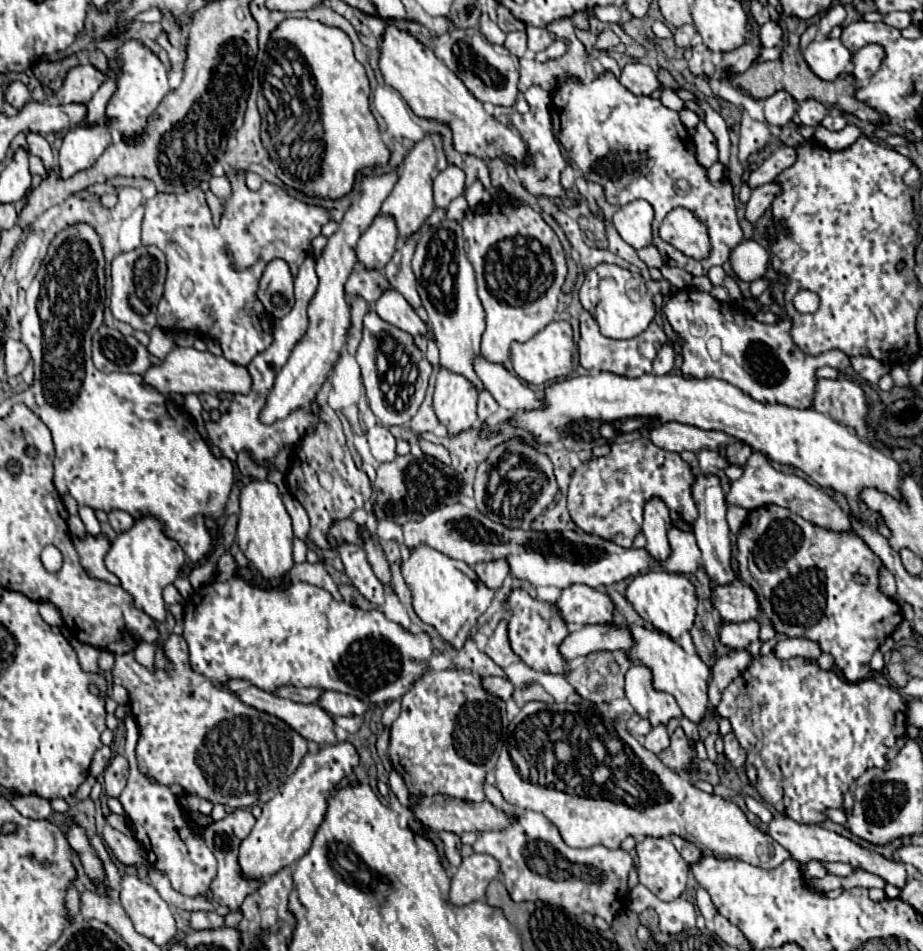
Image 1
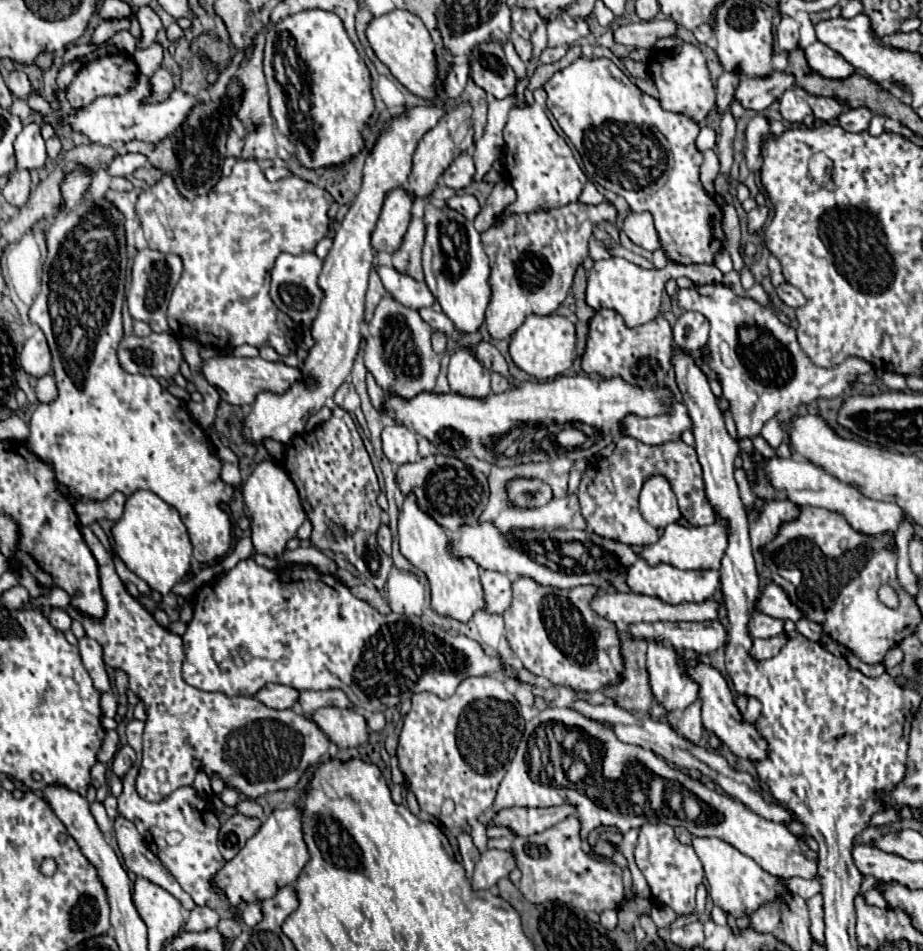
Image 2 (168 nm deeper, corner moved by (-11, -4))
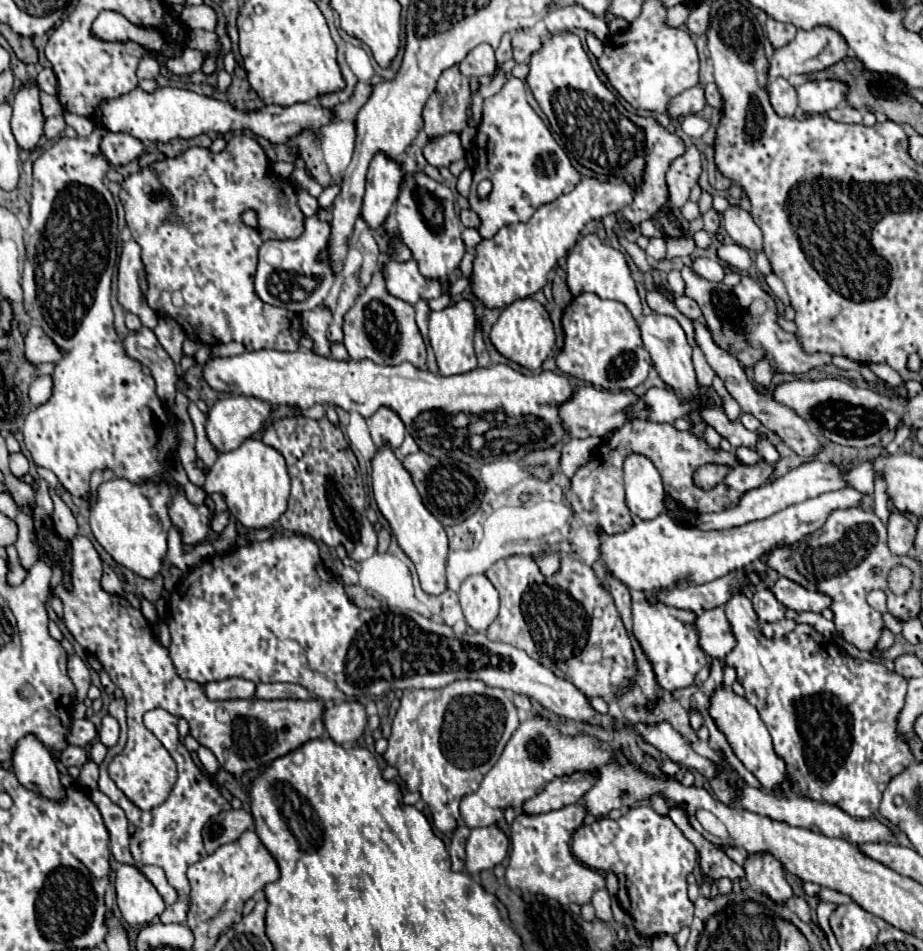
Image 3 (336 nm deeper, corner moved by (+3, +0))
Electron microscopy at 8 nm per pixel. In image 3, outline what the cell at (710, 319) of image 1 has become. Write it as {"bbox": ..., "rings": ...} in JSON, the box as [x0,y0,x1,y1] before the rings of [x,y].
{"bbox":[682,267,832,375],"rings":[[[692,267],[682,269],[682,279],[686,283],[684,295],[694,299],[700,309],[706,327],[712,333],[712,339],[718,347],[732,353],[740,365],[752,369],[762,357],[770,361],[774,373],[790,373],[790,375],[804,375],[816,367],[826,367],[832,363],[832,355],[828,353],[814,353],[806,355],[800,349],[794,333],[784,331],[778,325],[778,311],[774,299],[758,285],[758,281],[750,277],[742,277],[736,287],[726,287],[724,283],[710,283],[694,273]]]}

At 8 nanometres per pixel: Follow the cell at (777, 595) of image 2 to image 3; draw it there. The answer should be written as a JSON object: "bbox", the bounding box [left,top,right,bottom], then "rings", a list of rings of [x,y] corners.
{"bbox":[770,577,828,613],"rings":[[[780,577],[770,587],[770,591],[786,609],[794,609],[796,613],[802,613],[802,611],[820,613],[822,609],[828,607],[828,597],[824,597],[822,593],[808,593],[808,589],[796,585],[784,577]]]}

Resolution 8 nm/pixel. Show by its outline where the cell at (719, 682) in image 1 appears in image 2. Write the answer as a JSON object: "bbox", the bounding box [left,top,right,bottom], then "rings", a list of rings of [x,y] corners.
{"bbox":[752,633,790,659],"rings":[[[780,633],[778,637],[770,637],[770,639],[754,639],[754,647],[752,647],[752,657],[754,659],[770,659],[774,657],[782,645],[786,645],[790,637],[786,633]]]}

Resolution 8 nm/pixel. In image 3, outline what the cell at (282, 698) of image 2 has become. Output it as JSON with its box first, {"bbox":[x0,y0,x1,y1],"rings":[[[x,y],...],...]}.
{"bbox":[204,677,256,699],"rings":[[[232,677],[228,681],[214,681],[212,685],[204,685],[204,691],[210,699],[252,699],[256,695],[256,685],[248,679],[238,679],[238,677]]]}

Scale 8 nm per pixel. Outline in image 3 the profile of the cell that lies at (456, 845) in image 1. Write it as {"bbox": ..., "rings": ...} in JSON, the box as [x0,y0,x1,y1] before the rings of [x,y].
{"bbox":[448,825,470,871],"rings":[[[460,825],[452,835],[452,845],[448,851],[450,851],[454,871],[464,871],[464,847],[466,847],[468,835],[470,835],[470,829],[464,825]]]}

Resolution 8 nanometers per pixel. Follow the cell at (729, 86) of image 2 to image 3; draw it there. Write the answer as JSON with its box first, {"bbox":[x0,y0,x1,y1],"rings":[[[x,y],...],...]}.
{"bbox":[668,85,706,117],"rings":[[[696,85],[692,89],[686,89],[672,101],[672,109],[668,109],[670,117],[686,117],[686,115],[696,115],[706,107],[706,97],[704,97],[704,87]]]}

